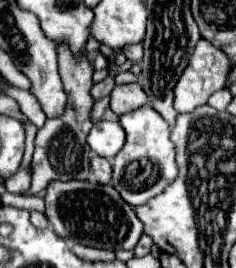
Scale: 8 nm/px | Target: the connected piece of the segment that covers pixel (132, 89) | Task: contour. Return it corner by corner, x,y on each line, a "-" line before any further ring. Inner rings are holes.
137,83
115,85
109,97
111,97
111,109
117,115
129,113
131,109
137,109
137,107
141,107
141,105
147,103
147,95
141,89
141,85
137,85

